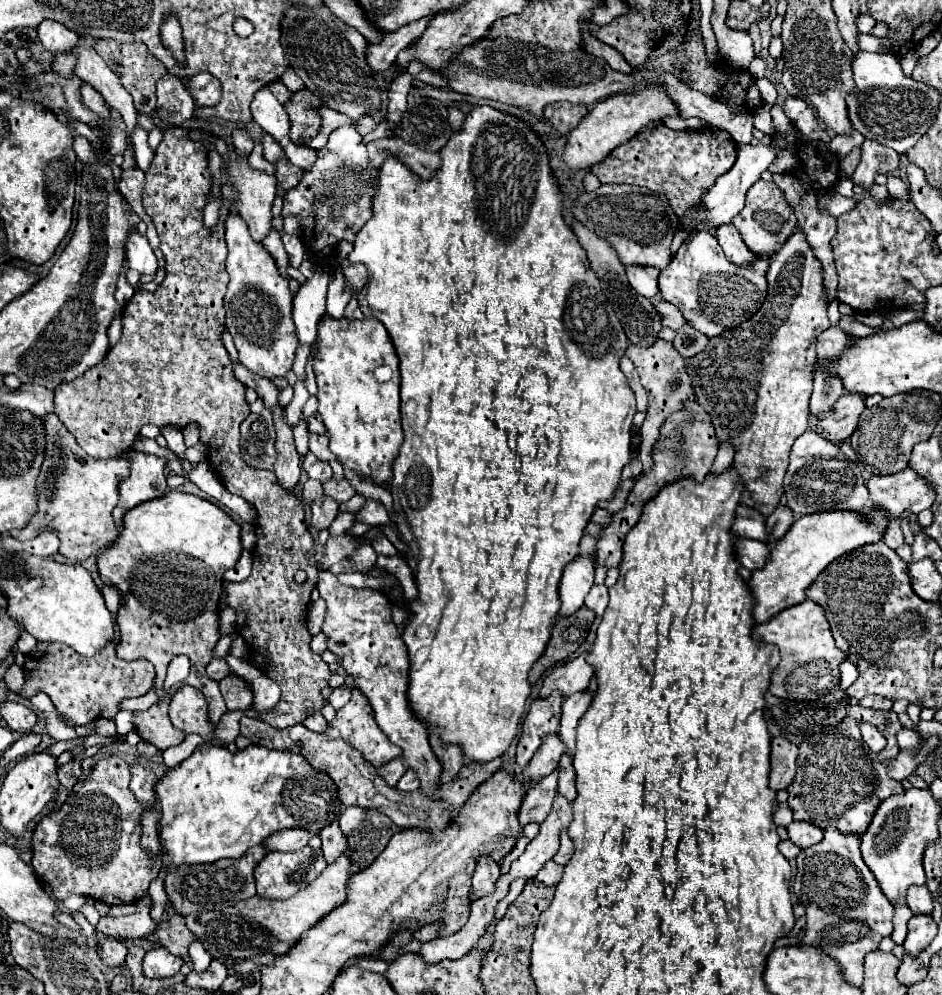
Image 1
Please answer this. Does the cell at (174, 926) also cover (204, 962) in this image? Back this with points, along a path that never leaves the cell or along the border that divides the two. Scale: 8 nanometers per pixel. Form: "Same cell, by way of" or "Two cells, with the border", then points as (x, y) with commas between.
Two cells, with the border (193, 971), (193, 963), (191, 961), (189, 949), (190, 946), (195, 941), (197, 941)

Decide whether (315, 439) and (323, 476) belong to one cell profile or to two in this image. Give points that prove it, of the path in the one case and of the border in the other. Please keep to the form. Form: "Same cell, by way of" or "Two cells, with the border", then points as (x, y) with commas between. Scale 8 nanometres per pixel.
Two cells, with the border (309, 452), (315, 454), (320, 460), (329, 462)

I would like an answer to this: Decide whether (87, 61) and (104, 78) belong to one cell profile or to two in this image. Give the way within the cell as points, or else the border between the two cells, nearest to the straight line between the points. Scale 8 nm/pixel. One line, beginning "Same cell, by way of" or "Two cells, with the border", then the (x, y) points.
Same cell, by way of (98, 67)

